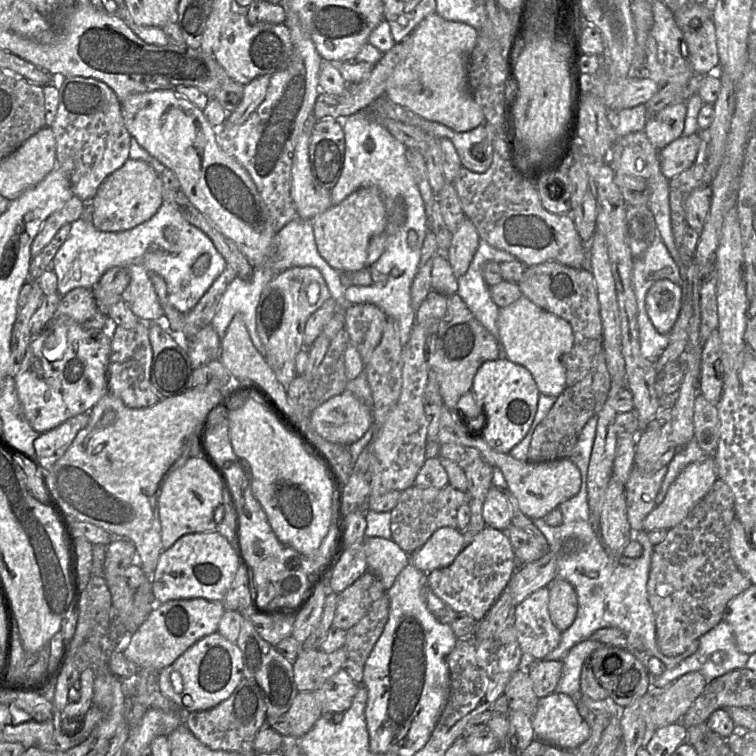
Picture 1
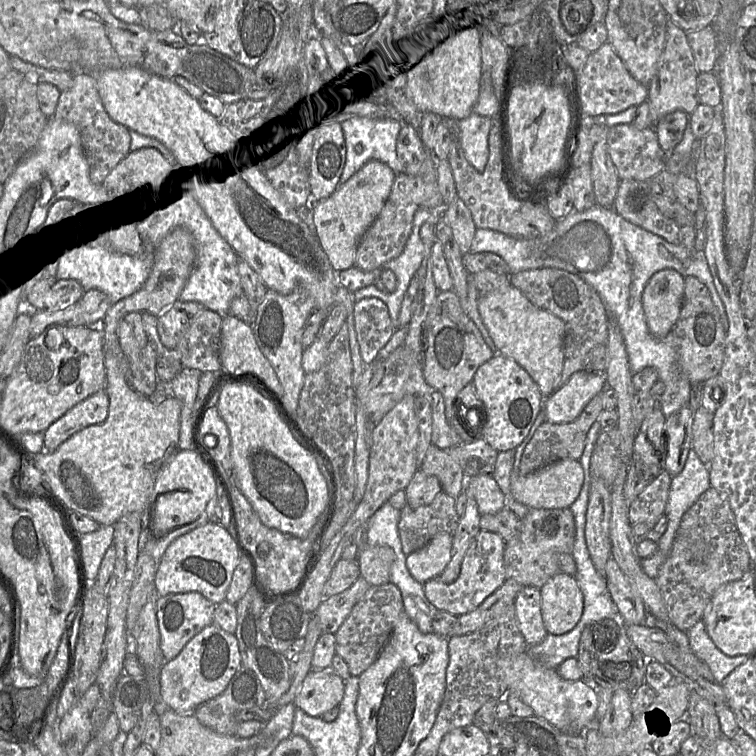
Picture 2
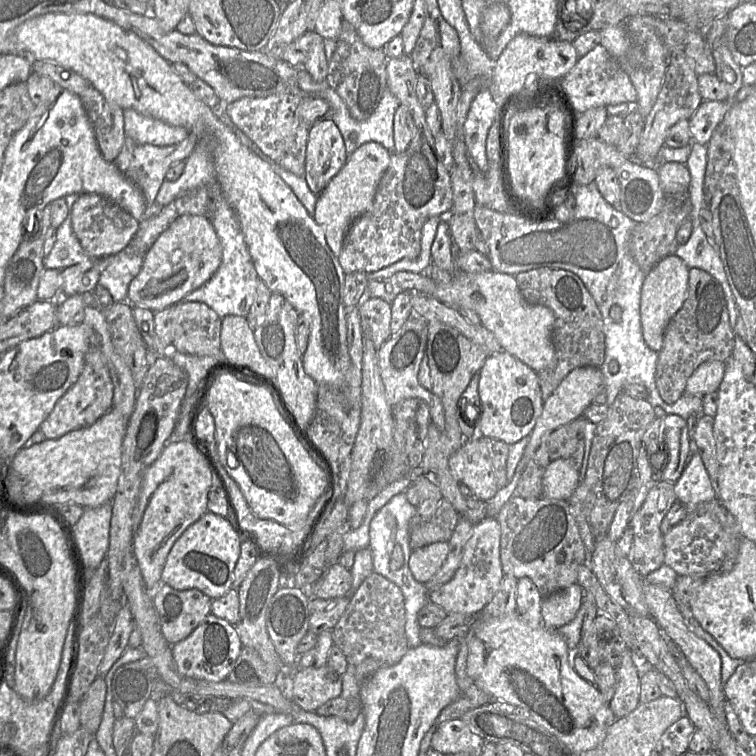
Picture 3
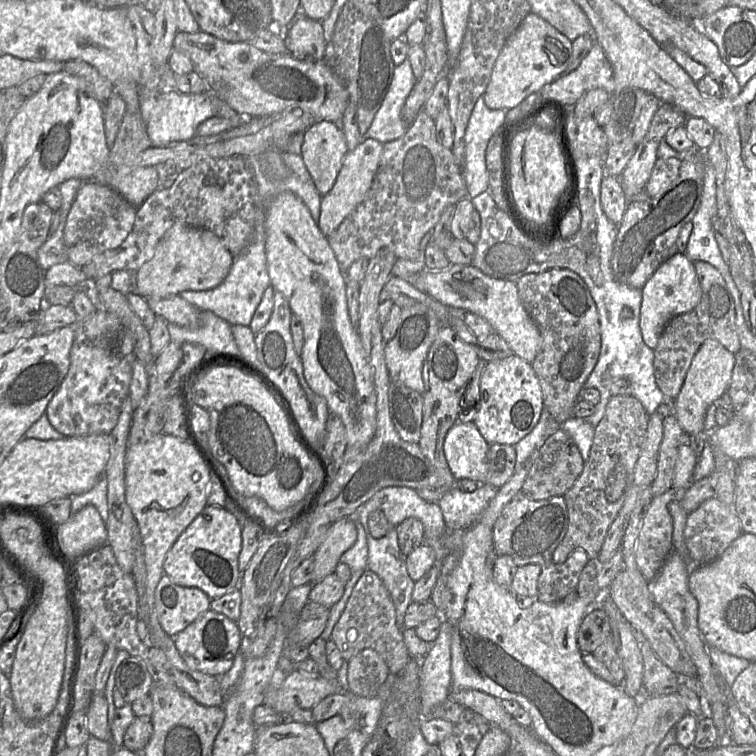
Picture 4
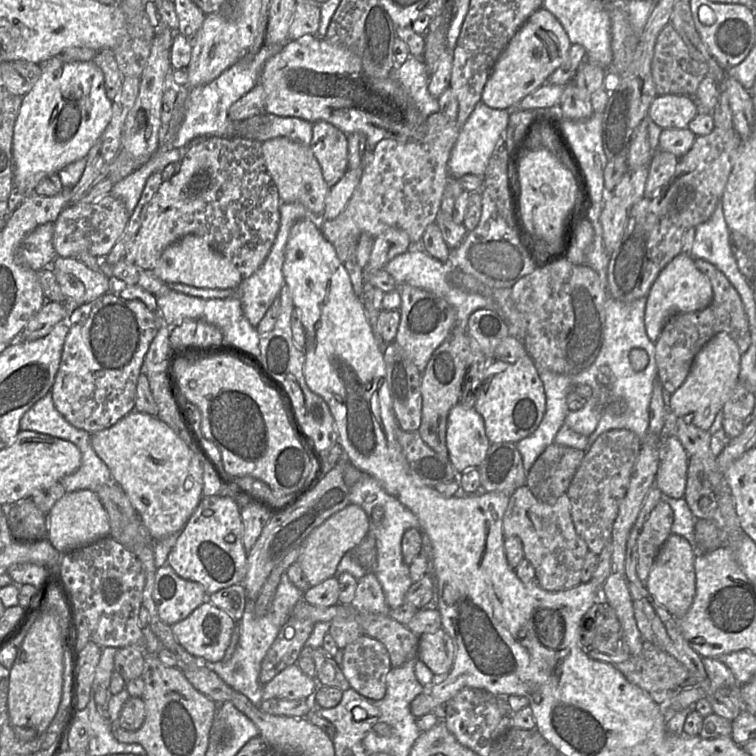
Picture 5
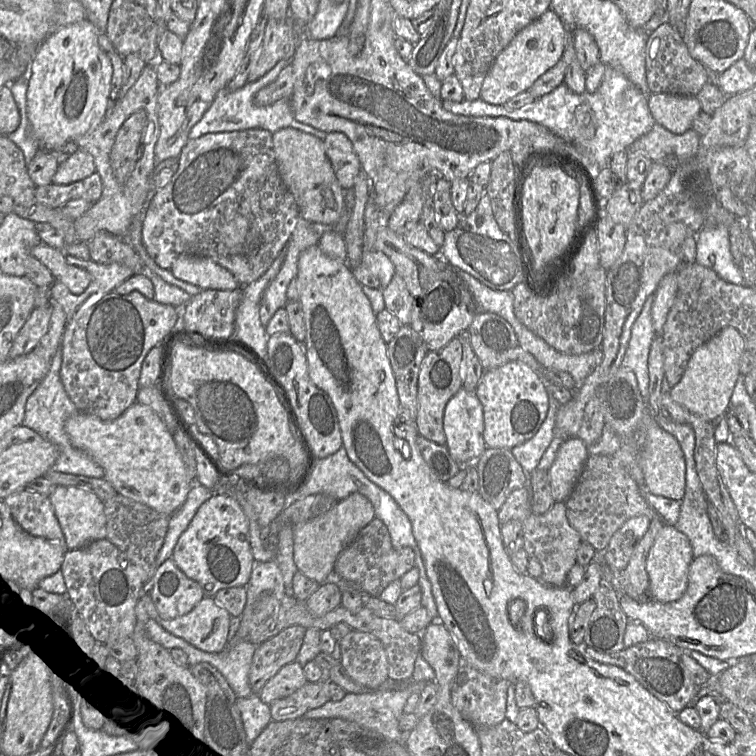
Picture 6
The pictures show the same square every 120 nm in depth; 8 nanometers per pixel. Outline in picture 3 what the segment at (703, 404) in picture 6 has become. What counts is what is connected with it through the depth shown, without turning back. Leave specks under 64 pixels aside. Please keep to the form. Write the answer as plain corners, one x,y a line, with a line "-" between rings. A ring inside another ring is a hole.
707,361
698,366
686,383
685,393
703,397
718,391
723,379
725,362

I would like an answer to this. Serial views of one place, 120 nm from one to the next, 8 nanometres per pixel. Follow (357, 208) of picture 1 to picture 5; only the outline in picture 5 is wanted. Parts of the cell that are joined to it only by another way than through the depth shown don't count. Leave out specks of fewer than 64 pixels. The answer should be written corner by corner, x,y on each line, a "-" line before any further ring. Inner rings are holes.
366,149
362,155
361,166
357,169
347,169
343,177
332,187
325,199
323,219
335,219
346,207
355,189
360,183
365,166
372,159
374,150

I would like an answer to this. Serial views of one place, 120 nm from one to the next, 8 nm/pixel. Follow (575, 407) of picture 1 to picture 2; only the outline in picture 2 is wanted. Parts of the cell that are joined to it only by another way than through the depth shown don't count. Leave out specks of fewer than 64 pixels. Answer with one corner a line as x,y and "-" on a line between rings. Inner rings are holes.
599,393
586,404
579,416
572,422
556,424
544,421
524,449
519,474
528,475
534,473
546,465
563,459
579,461
584,450
589,428
603,410
601,393

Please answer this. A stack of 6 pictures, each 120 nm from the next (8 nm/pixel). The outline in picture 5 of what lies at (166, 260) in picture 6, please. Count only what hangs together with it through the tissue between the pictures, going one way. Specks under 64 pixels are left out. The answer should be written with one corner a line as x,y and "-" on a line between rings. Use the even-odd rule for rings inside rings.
209,137
200,144
190,147
185,155
180,160
180,168
176,174
167,181
163,181
149,202
144,220
141,227
133,241
133,244
125,256
124,260
133,264
141,269
152,271
155,269
158,260
160,259
163,251
174,242
183,238
186,235
196,235
204,240
218,253
228,258
233,265
238,269
243,278
251,276
256,272
264,263
267,255
269,254
272,245
275,241
277,232
280,226
280,205
282,203
277,187
274,184
271,176
269,175
261,148
262,142
256,139
247,139
243,137

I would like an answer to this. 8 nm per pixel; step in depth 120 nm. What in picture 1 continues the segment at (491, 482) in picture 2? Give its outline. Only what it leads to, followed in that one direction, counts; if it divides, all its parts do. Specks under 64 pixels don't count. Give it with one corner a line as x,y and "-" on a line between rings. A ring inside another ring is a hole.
494,486
485,497
482,514
485,525
499,531
505,531
512,524
513,510
508,497

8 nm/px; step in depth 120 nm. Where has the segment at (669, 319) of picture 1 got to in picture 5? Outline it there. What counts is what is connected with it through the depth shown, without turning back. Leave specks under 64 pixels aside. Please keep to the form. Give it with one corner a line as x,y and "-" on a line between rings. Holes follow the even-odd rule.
678,254
660,271
646,296
644,324
648,338
655,343
669,317
701,310
711,303
712,296
711,284
696,268
694,259
687,254

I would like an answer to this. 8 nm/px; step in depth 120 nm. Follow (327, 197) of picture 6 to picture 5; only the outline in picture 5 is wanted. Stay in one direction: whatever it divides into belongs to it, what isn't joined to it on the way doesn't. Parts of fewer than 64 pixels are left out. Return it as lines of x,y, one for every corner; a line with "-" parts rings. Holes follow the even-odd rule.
285,137
262,142
262,154
266,169
277,187
284,203
299,203
316,216
322,216
329,186
325,182
320,165
309,146
295,143

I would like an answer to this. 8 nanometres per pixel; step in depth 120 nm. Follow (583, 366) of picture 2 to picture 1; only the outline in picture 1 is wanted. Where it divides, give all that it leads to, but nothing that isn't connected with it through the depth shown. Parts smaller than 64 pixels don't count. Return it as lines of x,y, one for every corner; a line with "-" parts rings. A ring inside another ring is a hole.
549,261
526,267
517,285
522,295
532,303
570,324
573,332
573,346
563,356
562,363
566,371
567,387
574,385
587,375
595,357
603,351
599,302
591,271
588,268
574,269

